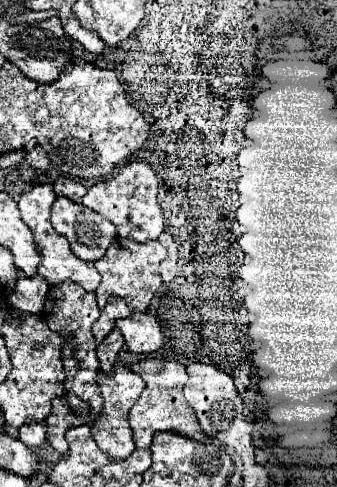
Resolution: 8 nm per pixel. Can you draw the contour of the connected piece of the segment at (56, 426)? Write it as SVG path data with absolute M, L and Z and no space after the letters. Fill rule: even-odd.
M56 399L52 401L52 411L46 419L46 439L48 443L60 453L68 453L68 443L64 439L66 431L72 429L72 427L78 427L78 425L84 425L84 423L90 423L92 417L82 417L82 415L76 415L72 413L72 409L68 407L68 403L64 399Z

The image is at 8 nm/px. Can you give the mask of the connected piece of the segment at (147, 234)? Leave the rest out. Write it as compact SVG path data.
M134 161L122 167L118 175L114 175L112 179L92 185L82 203L92 211L100 213L104 219L112 221L116 225L118 237L128 237L132 241L150 241L158 239L158 235L164 231L164 217L156 193L158 193L158 177L154 175L152 167Z

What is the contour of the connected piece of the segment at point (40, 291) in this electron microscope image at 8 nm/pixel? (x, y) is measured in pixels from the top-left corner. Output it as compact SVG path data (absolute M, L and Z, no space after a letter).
M19 276L16 281L16 291L12 291L10 295L10 303L24 313L40 315L46 301L46 293L48 293L48 283L44 281L44 277Z

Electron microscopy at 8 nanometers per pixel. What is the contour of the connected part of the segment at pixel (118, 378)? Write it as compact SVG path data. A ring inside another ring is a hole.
M118 365L114 367L112 373L102 373L98 369L98 387L102 391L104 407L92 421L92 437L104 455L122 461L136 449L132 441L132 429L128 425L128 411L134 405L134 401L140 397L140 393L144 391L144 381L136 373L132 373L128 367Z

